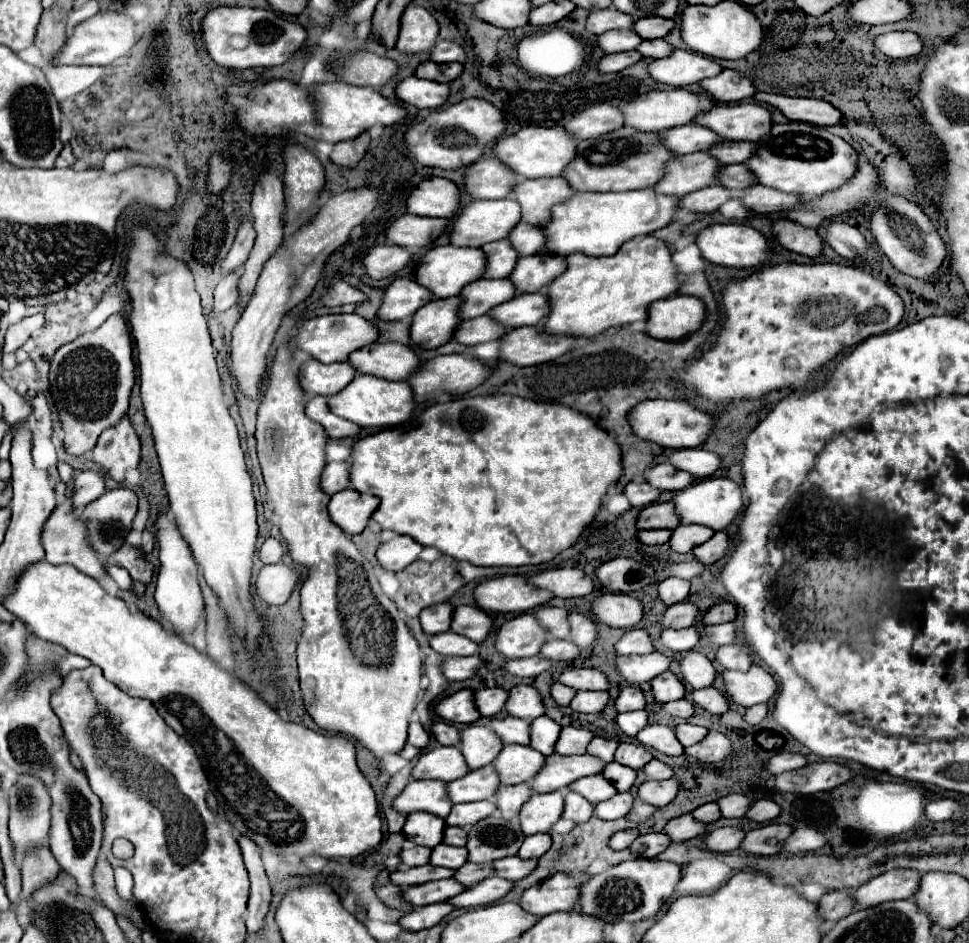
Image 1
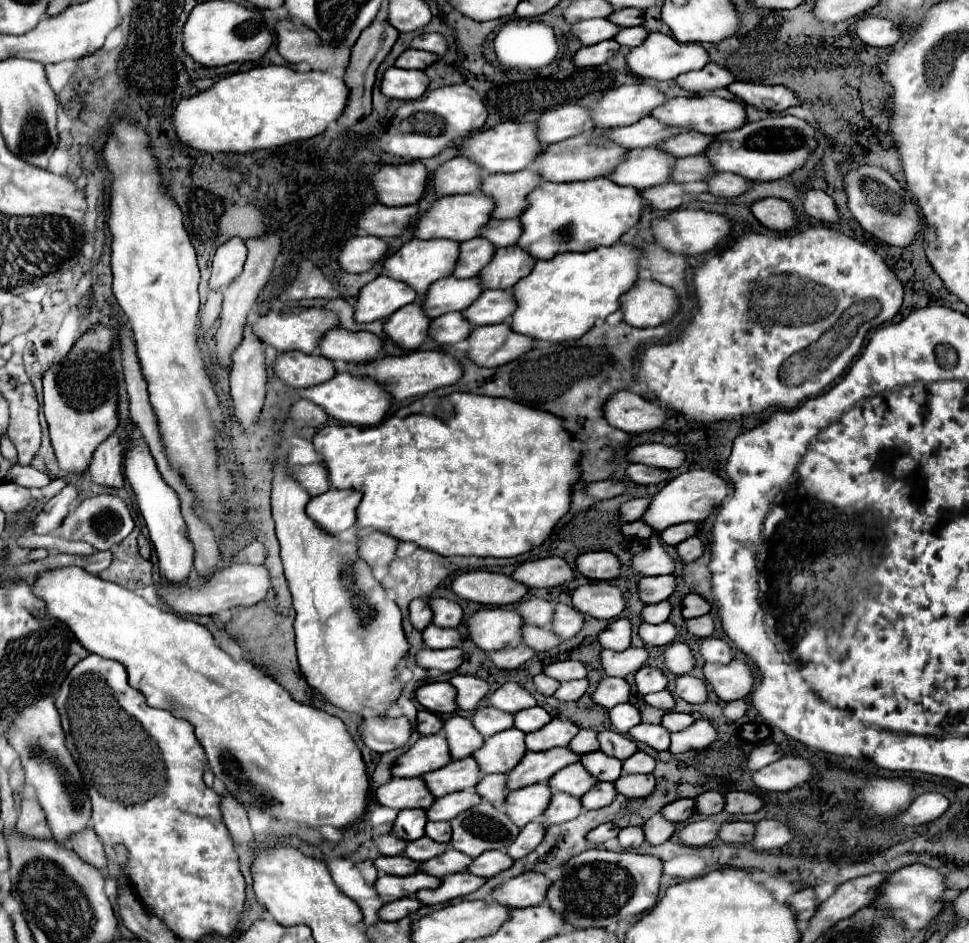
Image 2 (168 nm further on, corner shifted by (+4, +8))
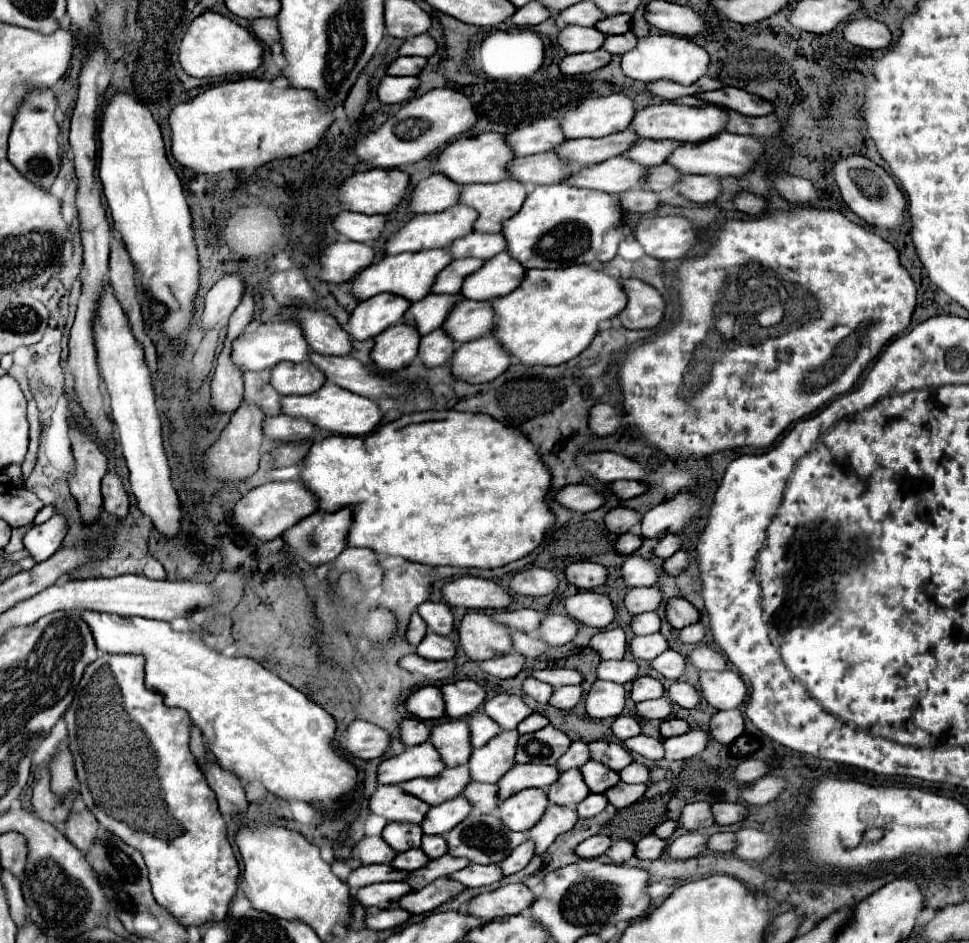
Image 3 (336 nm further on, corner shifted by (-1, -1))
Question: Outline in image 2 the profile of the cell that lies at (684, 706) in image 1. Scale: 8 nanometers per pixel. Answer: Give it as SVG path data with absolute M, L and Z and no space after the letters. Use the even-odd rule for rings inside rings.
M665 689L665 691L659 691L659 693L651 693L651 695L645 695L643 697L649 705L657 707L657 709L663 709L663 711L671 711L675 707L675 697Z

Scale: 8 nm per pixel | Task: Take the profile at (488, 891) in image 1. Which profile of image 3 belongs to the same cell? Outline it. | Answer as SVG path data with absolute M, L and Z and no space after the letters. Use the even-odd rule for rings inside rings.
M438 878L436 882L424 886L418 892L408 892L404 898L398 900L398 906L408 910L410 914L430 912L430 910L438 908L440 904L444 904L448 898L458 896L462 890L464 890L464 886L460 882L454 882L448 878Z

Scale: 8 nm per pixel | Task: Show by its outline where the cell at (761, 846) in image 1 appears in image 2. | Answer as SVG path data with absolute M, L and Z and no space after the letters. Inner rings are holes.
M733 821L733 823L723 823L719 831L719 839L725 843L737 843L737 845L747 845L751 843L751 837L755 833L753 823L745 821Z

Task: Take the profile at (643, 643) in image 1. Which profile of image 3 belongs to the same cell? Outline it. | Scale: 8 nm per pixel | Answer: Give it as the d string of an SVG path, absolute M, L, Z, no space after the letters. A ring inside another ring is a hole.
M608 628L600 630L590 638L588 644L592 650L596 650L602 660L620 660L626 652L626 636L622 628Z

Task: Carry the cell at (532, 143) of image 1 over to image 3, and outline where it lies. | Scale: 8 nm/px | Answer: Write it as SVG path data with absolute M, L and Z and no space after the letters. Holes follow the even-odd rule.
M488 132L488 134L478 134L472 138L458 138L456 142L448 144L434 160L432 164L432 172L436 174L444 174L446 178L450 178L452 182L458 184L488 184L488 182L500 182L504 178L508 178L508 172L504 170L504 166L512 160L512 150L506 146L504 136Z

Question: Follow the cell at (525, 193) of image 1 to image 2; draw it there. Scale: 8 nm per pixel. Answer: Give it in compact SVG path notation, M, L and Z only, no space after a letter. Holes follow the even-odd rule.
M523 169L517 173L495 173L485 175L481 191L495 199L493 217L513 219L519 217L529 201L527 195L543 183L543 177L535 169Z

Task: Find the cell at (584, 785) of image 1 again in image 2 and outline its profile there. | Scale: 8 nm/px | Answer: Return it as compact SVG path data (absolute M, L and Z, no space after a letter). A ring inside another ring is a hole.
M581 763L567 765L565 769L561 769L559 773L555 773L549 779L549 787L553 791L571 793L573 797L583 797L583 793L591 791L595 783L599 783L599 781L591 779L591 775L587 773L587 769Z

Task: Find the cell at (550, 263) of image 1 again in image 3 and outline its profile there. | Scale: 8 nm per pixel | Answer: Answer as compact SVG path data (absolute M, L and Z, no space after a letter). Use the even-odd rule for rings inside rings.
M502 252L484 262L480 270L472 272L472 276L464 280L460 294L470 300L494 300L510 294L522 282L522 278L524 268L510 258L510 254Z

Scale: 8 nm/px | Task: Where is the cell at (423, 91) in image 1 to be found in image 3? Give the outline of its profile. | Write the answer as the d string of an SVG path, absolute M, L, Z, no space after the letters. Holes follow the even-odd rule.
M382 76L382 80L376 86L378 100L382 104L398 104L408 100L414 90L418 88L418 78L416 76L404 76L404 78L394 78L394 76Z

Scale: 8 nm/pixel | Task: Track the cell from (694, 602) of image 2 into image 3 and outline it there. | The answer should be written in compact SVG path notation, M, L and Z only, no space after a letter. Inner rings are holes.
M670 598L666 604L666 620L672 628L684 628L698 622L698 610L684 598Z

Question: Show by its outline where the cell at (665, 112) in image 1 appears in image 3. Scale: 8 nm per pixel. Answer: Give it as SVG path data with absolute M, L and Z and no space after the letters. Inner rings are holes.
M610 94L600 98L586 98L570 108L560 126L564 136L570 138L602 138L626 130L636 114L634 102L624 94Z

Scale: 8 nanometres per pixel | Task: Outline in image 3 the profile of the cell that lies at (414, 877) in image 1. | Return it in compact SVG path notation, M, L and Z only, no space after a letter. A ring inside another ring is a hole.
M370 864L370 866L360 866L356 868L346 884L350 888L362 888L362 886L370 886L376 882L394 882L394 880L404 880L408 872L400 872L396 868L392 868L390 864Z

